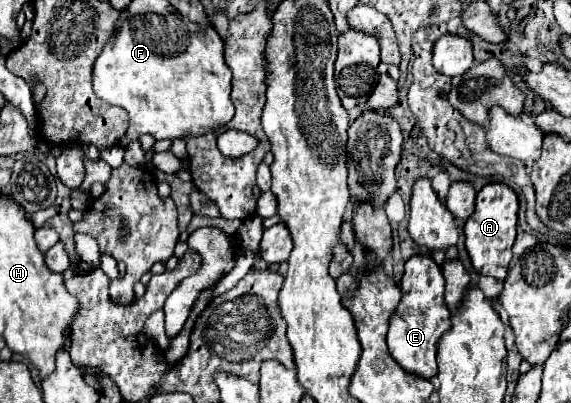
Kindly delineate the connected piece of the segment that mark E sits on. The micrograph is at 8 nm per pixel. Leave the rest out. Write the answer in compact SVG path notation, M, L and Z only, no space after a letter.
M415 254L405 262L405 274L401 278L401 304L393 314L387 346L397 364L411 374L421 378L433 378L437 374L437 342L441 334L451 326L449 308L443 298L445 280L437 262L427 254Z

